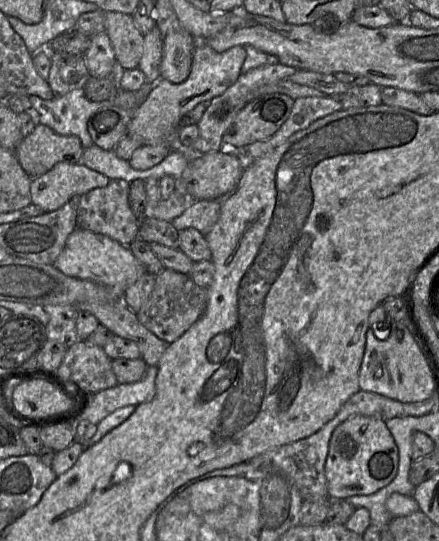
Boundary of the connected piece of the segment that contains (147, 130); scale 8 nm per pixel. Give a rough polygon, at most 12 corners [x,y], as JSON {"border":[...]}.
{"border":[[195,39],[188,78],[160,78],[126,136],[169,146],[183,116],[241,75],[246,51]]}

